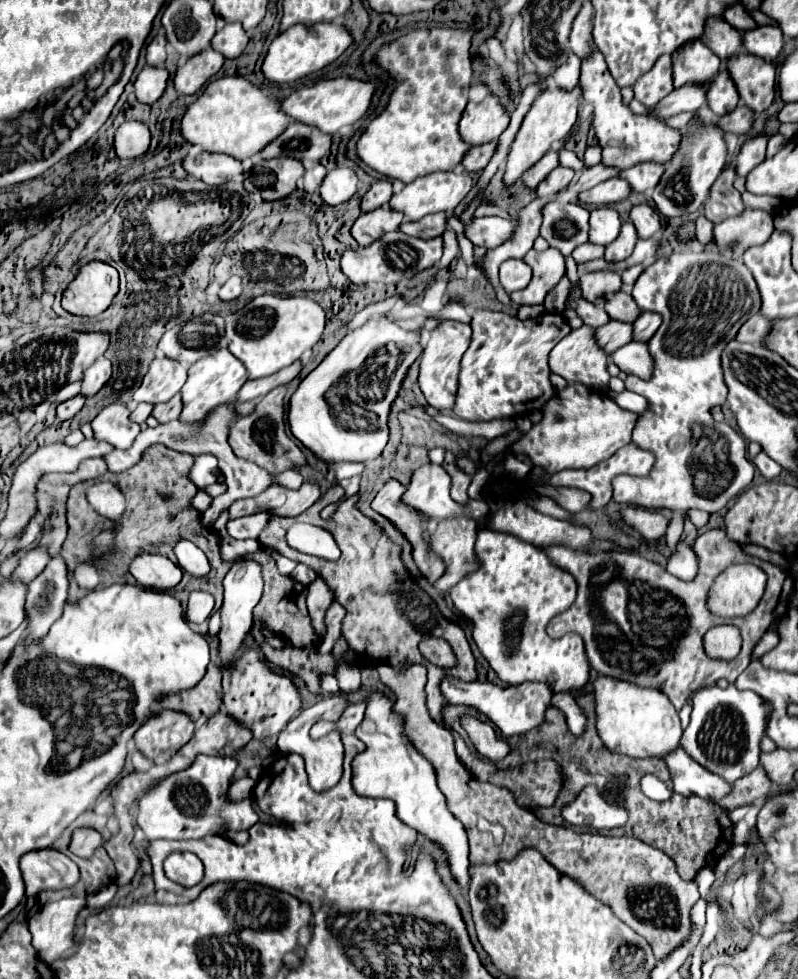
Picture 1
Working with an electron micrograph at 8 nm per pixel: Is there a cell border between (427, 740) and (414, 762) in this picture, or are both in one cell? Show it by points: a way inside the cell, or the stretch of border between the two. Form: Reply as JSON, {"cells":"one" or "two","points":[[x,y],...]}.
{"cells":"two","points":[[395,700],[395,711],[402,713],[406,717],[406,732],[409,739],[430,760],[436,769],[437,783],[442,794],[446,797],[447,806]]}

